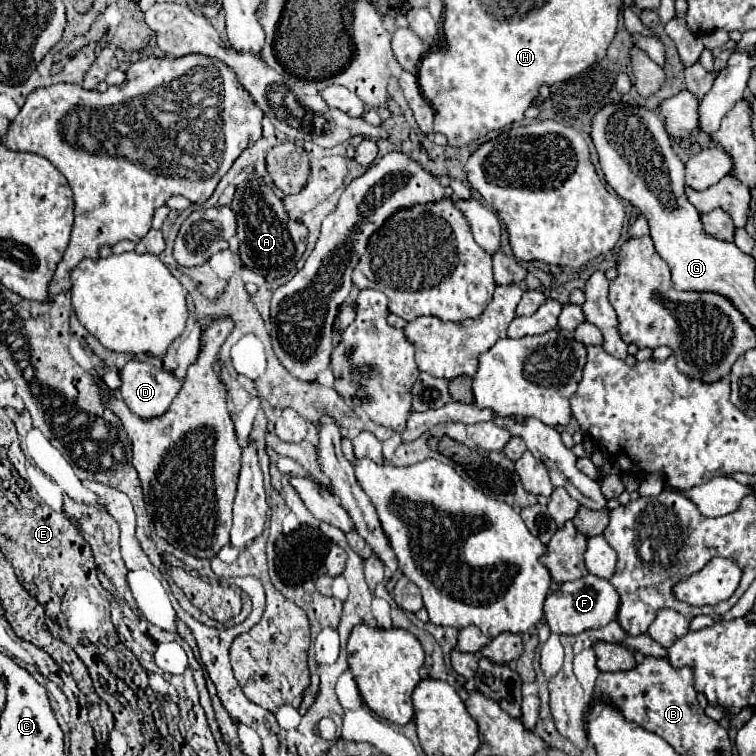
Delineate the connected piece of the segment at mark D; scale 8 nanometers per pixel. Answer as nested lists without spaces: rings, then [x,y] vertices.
[[[128,361],[120,371],[120,379],[120,397],[134,415],[146,421],[164,415],[182,389],[182,381],[174,373],[142,361]]]

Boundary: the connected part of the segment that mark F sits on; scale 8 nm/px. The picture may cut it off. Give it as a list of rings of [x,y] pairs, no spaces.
[[[588,573],[576,581],[560,585],[552,595],[548,595],[544,603],[544,615],[552,633],[576,635],[588,629],[598,629],[608,625],[610,621],[616,619],[618,607],[620,607],[620,595],[612,587],[612,583],[608,579]]]

